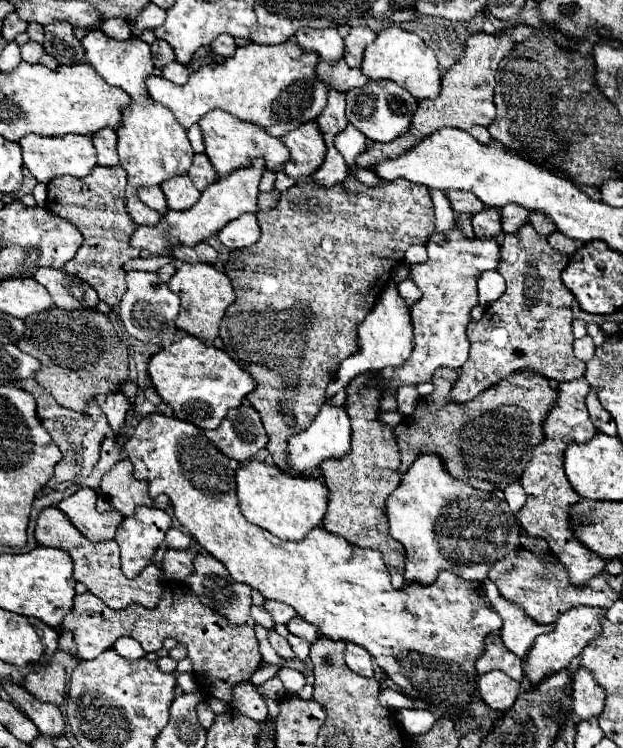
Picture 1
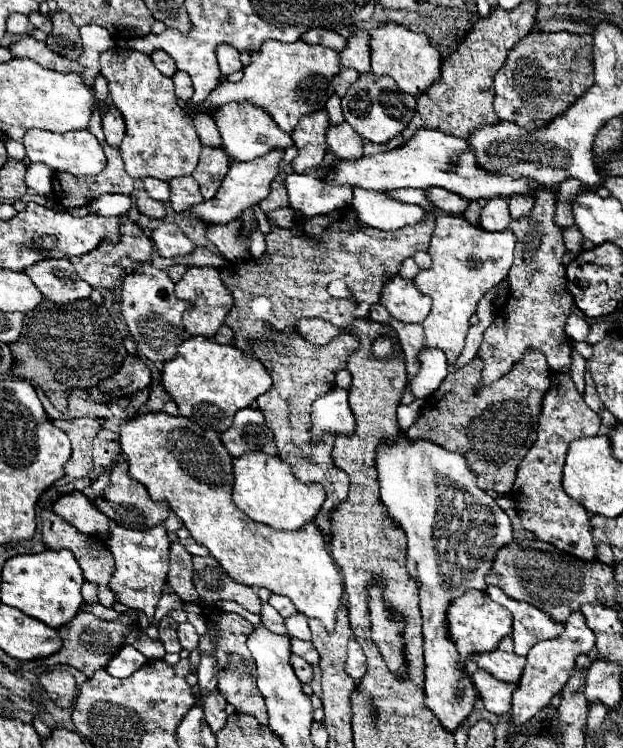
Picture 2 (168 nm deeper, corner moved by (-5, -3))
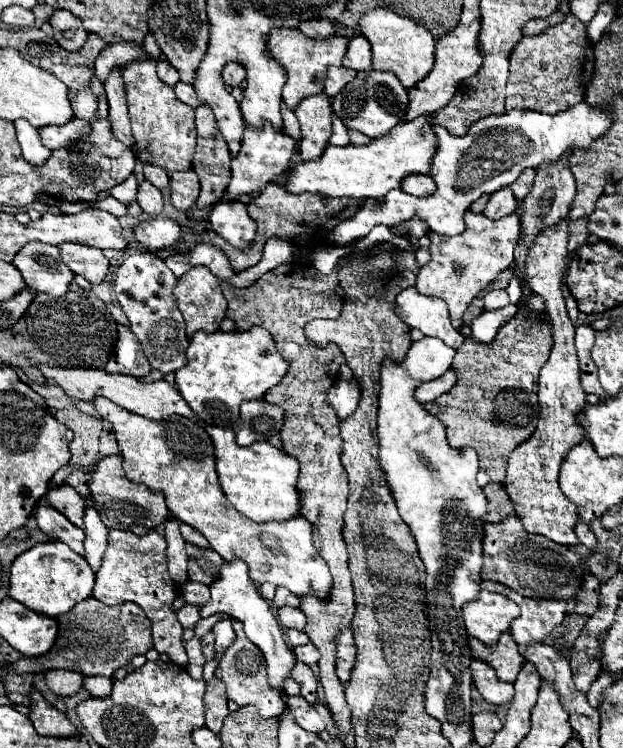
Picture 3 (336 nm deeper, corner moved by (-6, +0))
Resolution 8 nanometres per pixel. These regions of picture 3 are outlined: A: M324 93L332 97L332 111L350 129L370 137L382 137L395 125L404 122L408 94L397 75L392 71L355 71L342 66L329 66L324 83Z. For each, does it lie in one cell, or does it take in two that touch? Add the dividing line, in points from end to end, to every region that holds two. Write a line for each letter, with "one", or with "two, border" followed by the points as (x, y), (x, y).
A: two, border (358, 72), (345, 84), (334, 97)

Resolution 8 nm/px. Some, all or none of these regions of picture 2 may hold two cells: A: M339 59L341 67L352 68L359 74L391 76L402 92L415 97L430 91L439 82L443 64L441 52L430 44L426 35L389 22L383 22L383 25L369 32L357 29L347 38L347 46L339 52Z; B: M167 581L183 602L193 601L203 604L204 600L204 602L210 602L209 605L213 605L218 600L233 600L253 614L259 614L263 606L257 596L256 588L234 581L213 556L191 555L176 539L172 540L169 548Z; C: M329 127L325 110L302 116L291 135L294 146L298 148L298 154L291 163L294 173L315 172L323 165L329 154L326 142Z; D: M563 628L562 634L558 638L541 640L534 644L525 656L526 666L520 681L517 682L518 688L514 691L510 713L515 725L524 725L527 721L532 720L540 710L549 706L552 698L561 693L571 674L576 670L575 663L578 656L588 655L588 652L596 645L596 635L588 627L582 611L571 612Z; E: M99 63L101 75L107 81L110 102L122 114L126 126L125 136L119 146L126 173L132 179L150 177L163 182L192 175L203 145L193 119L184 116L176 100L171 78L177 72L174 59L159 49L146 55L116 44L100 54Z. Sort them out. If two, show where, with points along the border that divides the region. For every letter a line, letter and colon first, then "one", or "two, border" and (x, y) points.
A: two, border (370, 31), (368, 45), (370, 49), (371, 72)
B: two, border (193, 555), (193, 587), (200, 601)
C: one
D: one
E: two, border (149, 55), (151, 61), (165, 75), (170, 77)

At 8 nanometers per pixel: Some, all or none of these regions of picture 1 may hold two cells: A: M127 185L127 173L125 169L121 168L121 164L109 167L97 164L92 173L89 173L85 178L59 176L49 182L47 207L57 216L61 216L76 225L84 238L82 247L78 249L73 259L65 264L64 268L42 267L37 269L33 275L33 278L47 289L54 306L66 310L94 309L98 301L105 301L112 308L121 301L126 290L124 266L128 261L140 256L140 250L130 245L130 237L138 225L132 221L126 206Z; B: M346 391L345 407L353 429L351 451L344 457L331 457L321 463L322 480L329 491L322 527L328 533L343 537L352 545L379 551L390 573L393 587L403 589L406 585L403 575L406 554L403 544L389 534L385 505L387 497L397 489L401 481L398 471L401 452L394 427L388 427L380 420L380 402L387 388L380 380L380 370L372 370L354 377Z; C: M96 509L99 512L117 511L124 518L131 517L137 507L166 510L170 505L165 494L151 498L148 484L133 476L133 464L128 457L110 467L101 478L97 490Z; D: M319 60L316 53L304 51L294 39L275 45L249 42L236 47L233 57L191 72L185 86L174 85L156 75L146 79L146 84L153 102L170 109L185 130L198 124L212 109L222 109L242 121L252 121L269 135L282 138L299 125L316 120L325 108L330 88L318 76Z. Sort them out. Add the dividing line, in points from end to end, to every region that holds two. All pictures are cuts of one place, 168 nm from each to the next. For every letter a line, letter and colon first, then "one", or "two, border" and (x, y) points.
A: two, border (64, 268), (66, 272), (84, 280), (94, 290), (100, 300)
B: one
C: one
D: one

